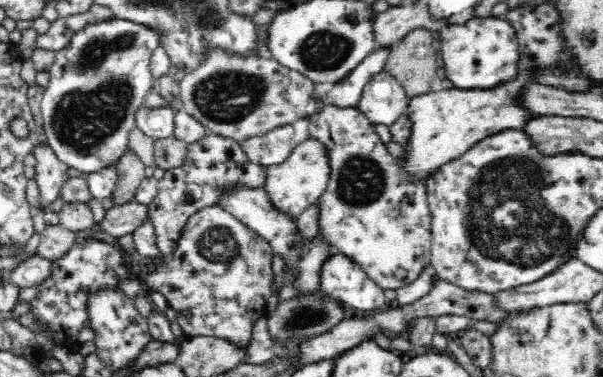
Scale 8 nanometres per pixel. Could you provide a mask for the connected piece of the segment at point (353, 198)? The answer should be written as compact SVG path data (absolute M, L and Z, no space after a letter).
M324 106L320 112L311 113L309 116L310 139L318 141L325 148L325 154L328 159L329 179L327 187L320 195L315 206L317 207L317 227L321 238L334 251L352 259L354 263L359 264L362 270L372 280L378 283L380 288L388 290L388 288L398 290L403 286L408 286L420 278L420 274L424 272L424 268L432 264L432 211L428 204L428 183L427 179L410 175L408 171L404 171L399 160L392 156L388 151L387 144L380 140L380 136L376 134L375 124L362 112L358 107L337 107Z

